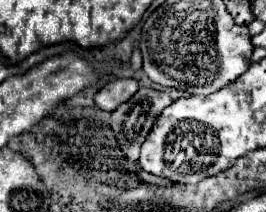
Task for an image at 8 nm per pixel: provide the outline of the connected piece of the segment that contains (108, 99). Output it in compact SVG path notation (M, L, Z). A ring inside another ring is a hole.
M112 79L96 95L94 101L104 111L114 111L138 91L136 79Z

